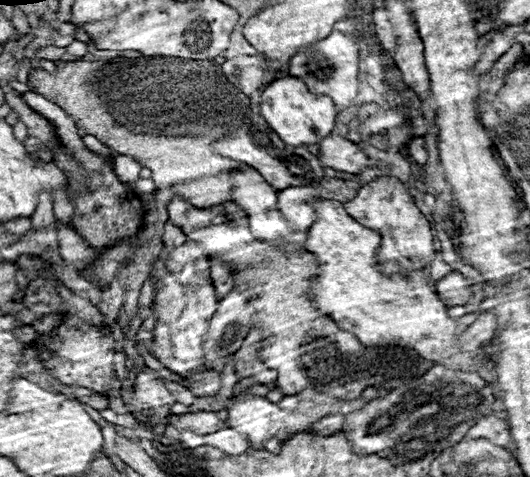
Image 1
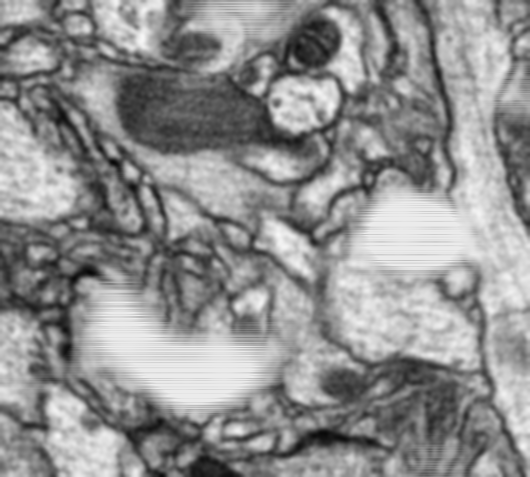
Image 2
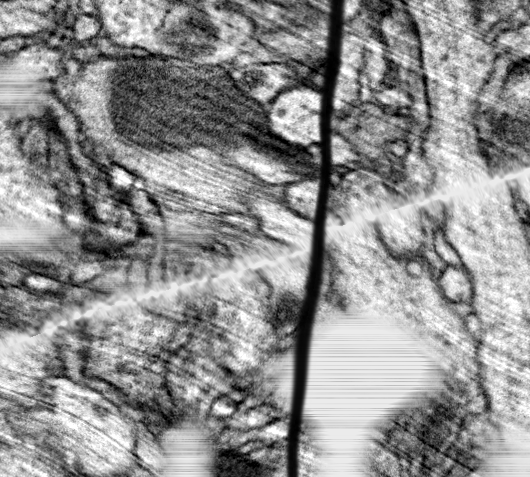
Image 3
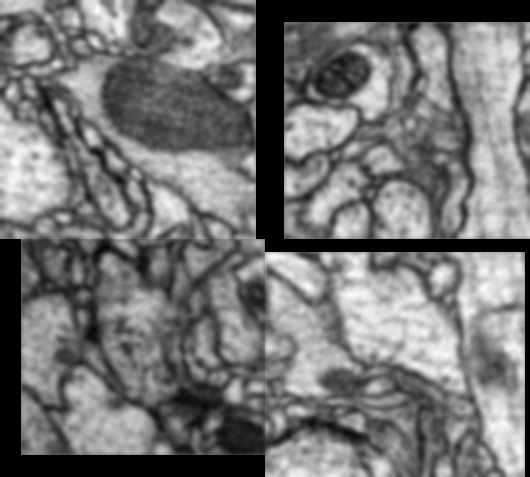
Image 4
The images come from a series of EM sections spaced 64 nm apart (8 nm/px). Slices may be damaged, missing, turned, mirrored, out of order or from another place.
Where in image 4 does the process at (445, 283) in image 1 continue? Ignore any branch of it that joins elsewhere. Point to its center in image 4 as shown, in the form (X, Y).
(445, 277)

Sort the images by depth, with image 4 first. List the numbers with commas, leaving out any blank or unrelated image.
4, 2, 3, 1

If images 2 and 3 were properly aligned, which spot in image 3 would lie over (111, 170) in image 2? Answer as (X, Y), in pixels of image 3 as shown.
(99, 177)

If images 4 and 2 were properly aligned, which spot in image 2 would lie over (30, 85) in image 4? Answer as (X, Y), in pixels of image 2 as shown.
(42, 95)

